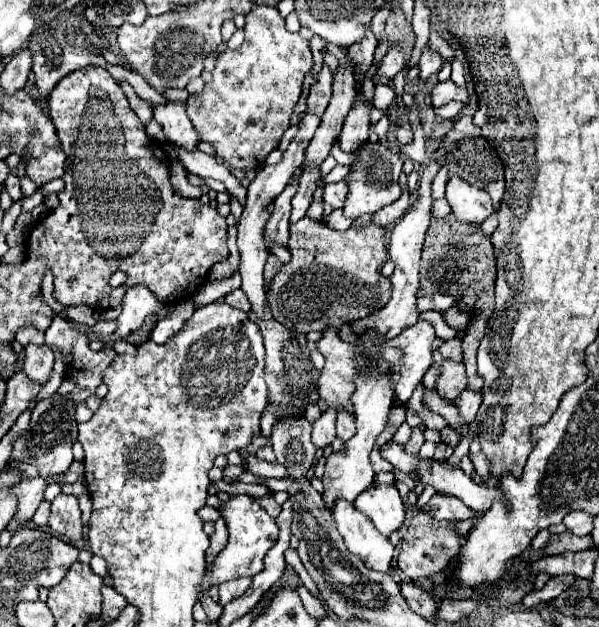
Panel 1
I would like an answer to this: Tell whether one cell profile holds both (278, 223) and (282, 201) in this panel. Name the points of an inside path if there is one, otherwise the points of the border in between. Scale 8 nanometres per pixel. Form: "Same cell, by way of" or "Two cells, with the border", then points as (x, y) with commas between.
Same cell, by way of (279, 212)

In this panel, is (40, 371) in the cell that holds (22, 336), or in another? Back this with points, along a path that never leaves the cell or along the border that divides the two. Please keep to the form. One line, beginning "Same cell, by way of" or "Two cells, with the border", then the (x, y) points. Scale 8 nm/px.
Two cells, with the border (25, 346), (31, 344), (42, 346), (45, 344)

